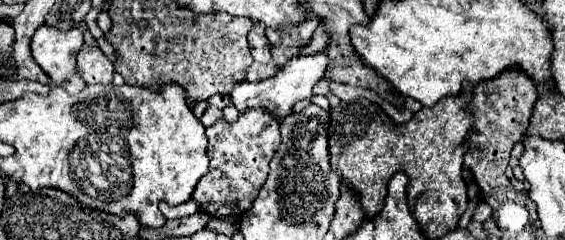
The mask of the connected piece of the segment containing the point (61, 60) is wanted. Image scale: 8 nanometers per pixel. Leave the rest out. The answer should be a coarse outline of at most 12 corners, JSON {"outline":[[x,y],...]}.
{"outline":[[43,23],[31,41],[31,57],[79,93],[75,53],[81,29],[61,31]]}

